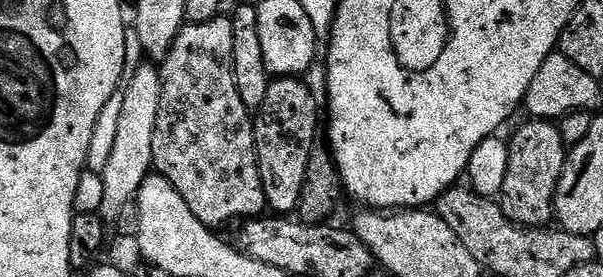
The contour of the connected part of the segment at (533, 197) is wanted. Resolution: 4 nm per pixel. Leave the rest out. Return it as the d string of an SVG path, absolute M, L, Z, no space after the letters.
M531 119L516 129L515 136L510 136L507 148L509 169L497 196L500 209L509 221L521 227L547 227L555 217L555 194L569 150L558 126L546 119Z

